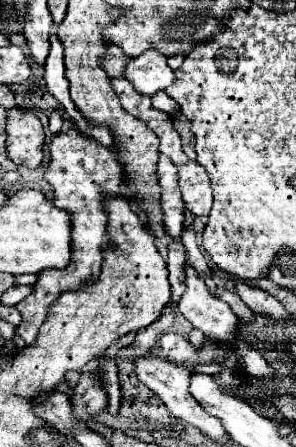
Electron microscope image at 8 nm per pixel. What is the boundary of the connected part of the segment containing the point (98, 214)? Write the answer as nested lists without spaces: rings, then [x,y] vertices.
[[[70,128],[66,132],[58,132],[50,144],[50,164],[46,168],[46,180],[54,190],[54,204],[72,212],[74,220],[74,258],[66,270],[44,270],[38,274],[34,284],[34,292],[18,304],[22,312],[22,322],[16,328],[16,334],[24,340],[26,346],[32,346],[38,338],[38,328],[46,320],[46,314],[54,300],[60,298],[62,292],[78,290],[78,286],[86,286],[88,282],[96,282],[102,266],[102,244],[106,242],[106,226],[108,216],[104,208],[104,192],[108,196],[116,196],[120,192],[122,169],[116,162],[114,154],[104,148],[100,142],[86,136],[84,132]]]

